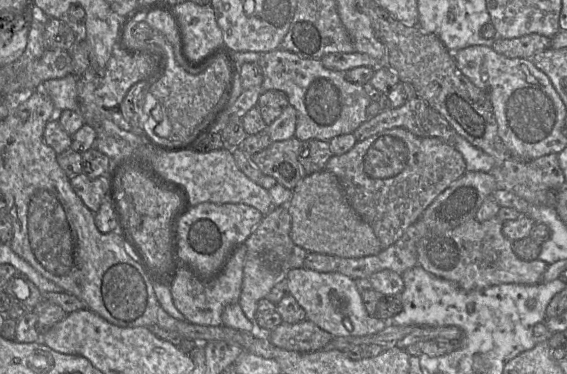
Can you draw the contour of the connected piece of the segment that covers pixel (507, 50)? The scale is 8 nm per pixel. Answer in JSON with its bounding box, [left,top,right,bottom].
[492,33,551,59]

